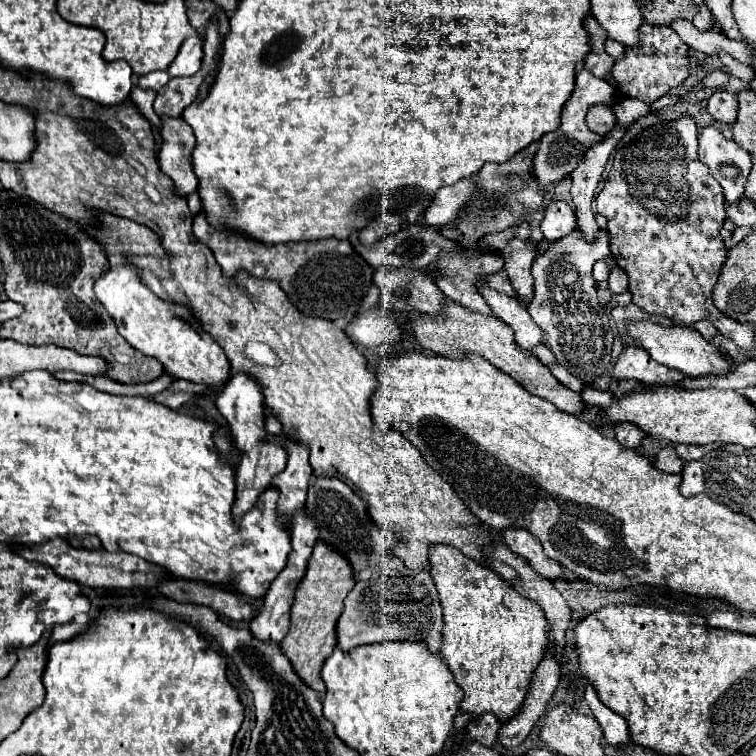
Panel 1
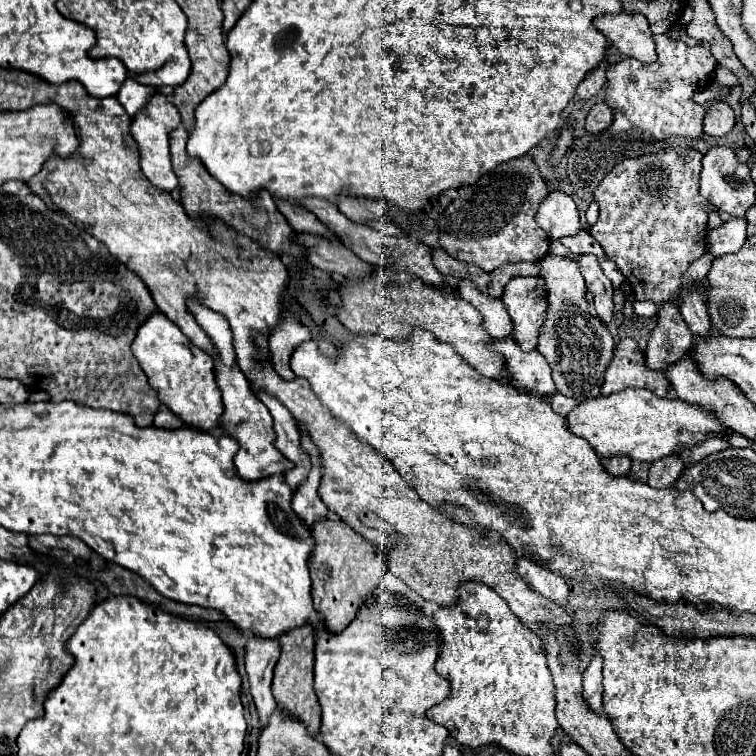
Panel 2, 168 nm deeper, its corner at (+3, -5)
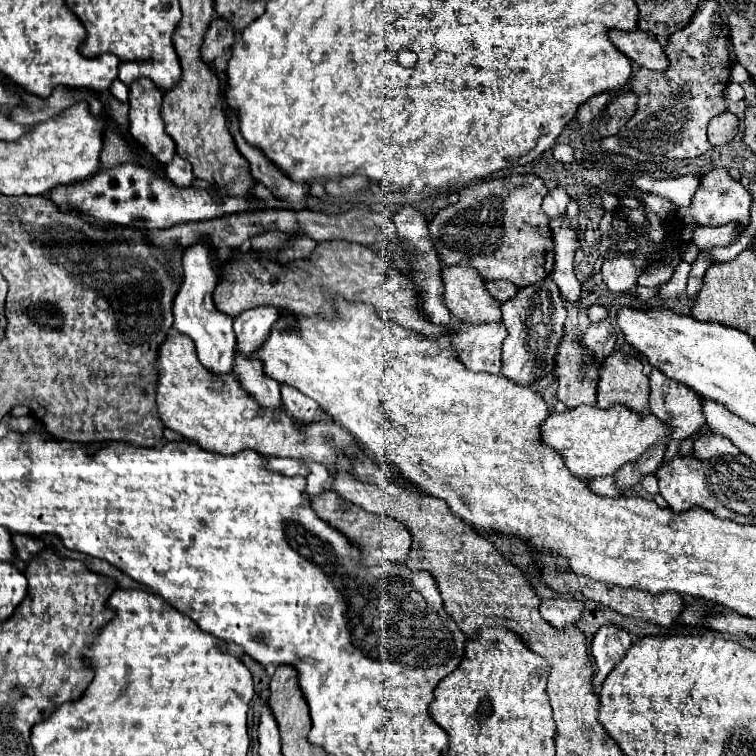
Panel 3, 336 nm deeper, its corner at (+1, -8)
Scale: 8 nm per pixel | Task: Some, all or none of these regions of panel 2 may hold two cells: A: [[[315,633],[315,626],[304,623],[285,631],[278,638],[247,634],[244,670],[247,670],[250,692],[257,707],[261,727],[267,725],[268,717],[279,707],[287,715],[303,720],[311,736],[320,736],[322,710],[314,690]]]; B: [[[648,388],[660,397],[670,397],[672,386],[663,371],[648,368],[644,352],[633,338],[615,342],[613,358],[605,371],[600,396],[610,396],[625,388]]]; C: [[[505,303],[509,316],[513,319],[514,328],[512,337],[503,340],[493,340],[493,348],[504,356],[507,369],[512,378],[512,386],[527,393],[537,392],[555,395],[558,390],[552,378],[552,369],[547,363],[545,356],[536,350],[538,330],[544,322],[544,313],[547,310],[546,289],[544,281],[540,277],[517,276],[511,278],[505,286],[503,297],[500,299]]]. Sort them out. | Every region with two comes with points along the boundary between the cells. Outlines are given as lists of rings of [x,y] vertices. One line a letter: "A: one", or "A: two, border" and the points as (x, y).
A: two, border (278, 638), (280, 653), (273, 669), (270, 685), (277, 706)
B: one
C: two, border (512, 337), (523, 349), (535, 349)

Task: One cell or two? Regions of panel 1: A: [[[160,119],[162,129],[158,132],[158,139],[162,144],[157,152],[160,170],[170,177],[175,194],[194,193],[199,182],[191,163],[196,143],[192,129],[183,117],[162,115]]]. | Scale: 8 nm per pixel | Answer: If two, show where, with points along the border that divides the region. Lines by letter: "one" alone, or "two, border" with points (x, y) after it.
A: one

